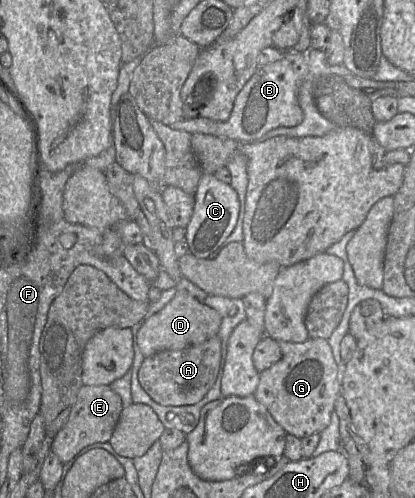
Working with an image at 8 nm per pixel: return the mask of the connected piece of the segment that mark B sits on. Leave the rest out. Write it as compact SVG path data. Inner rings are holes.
M303 52L284 55L278 61L258 66L235 98L232 112L226 121L208 118L184 119L172 124L174 130L212 134L227 137L243 143L252 143L277 127L295 127L303 120L303 111L297 101L298 82L308 72L308 57Z

